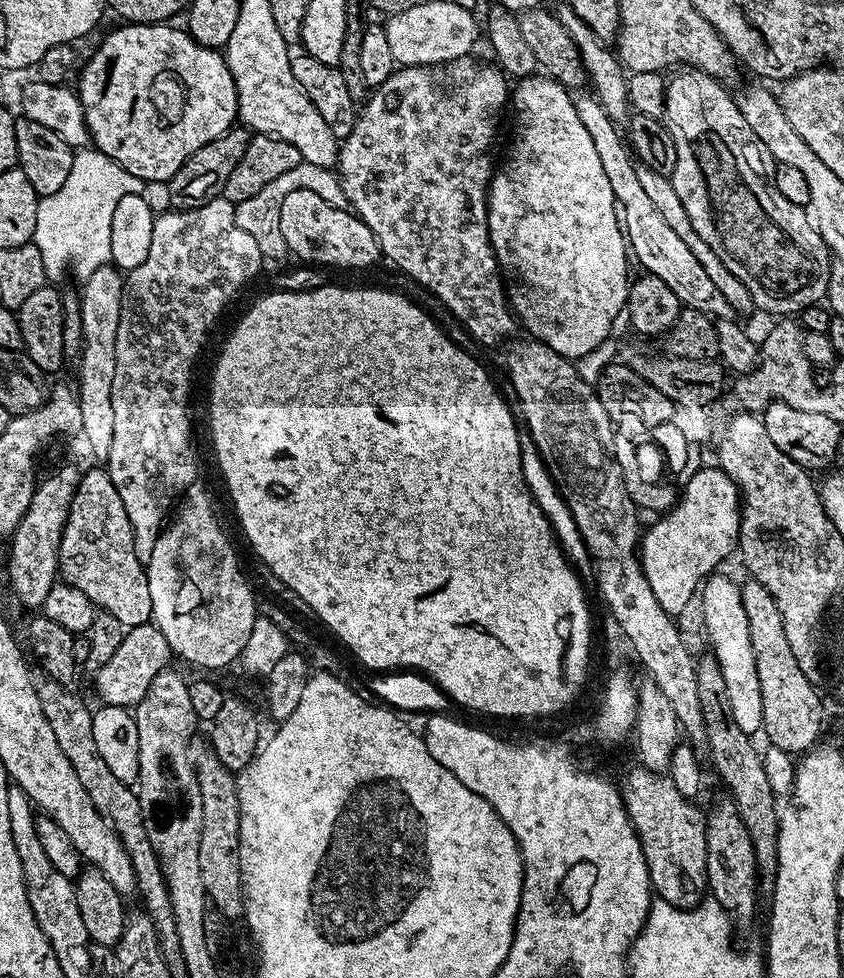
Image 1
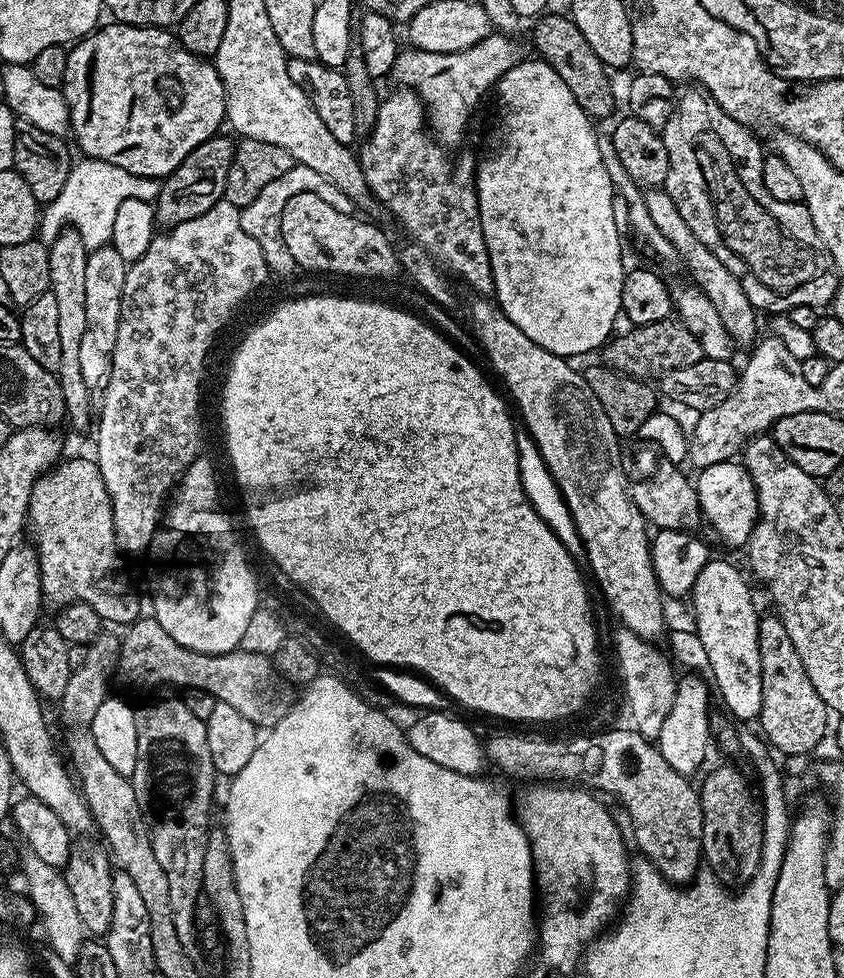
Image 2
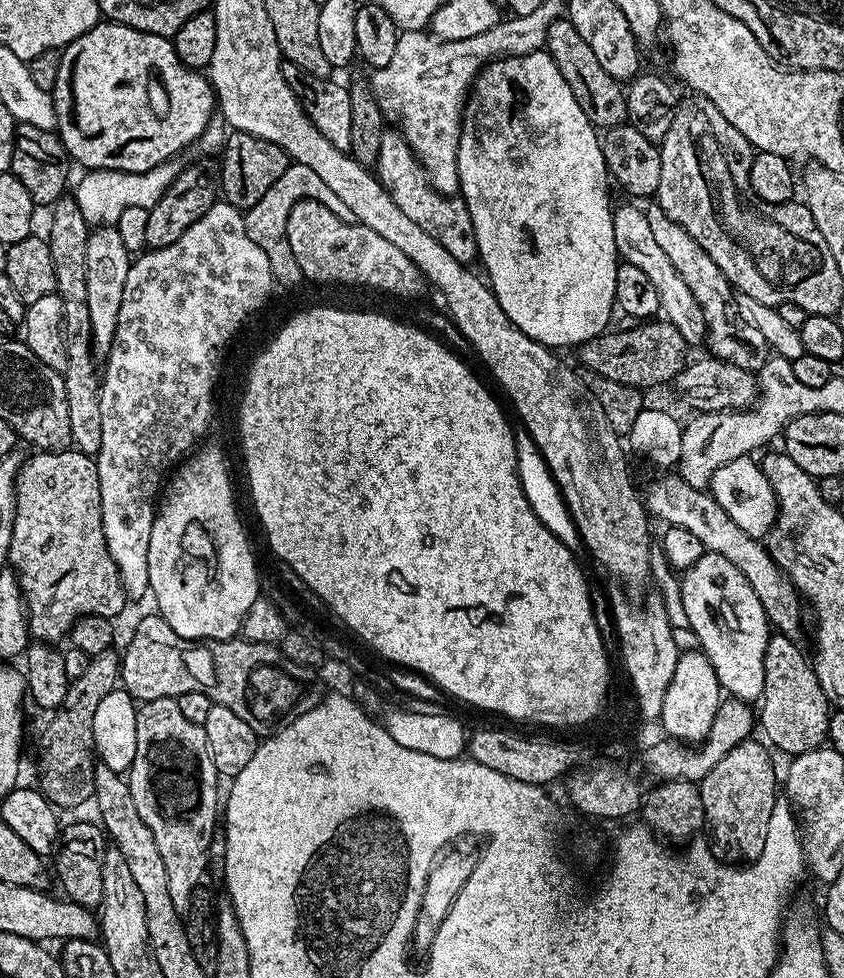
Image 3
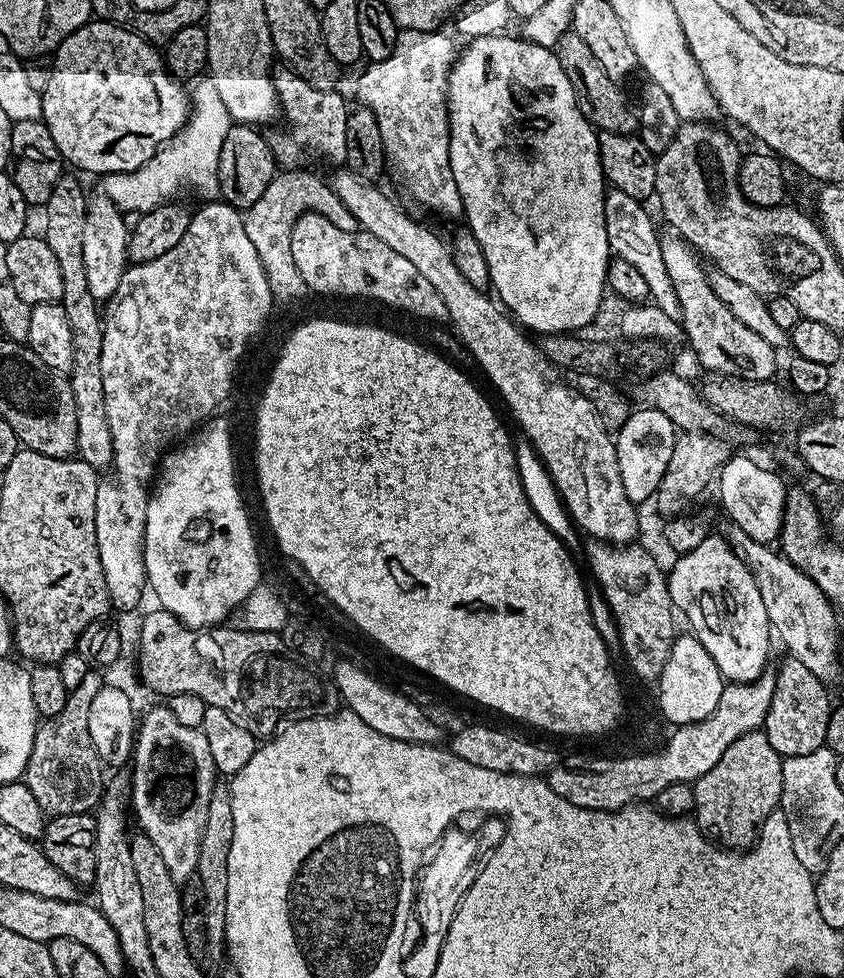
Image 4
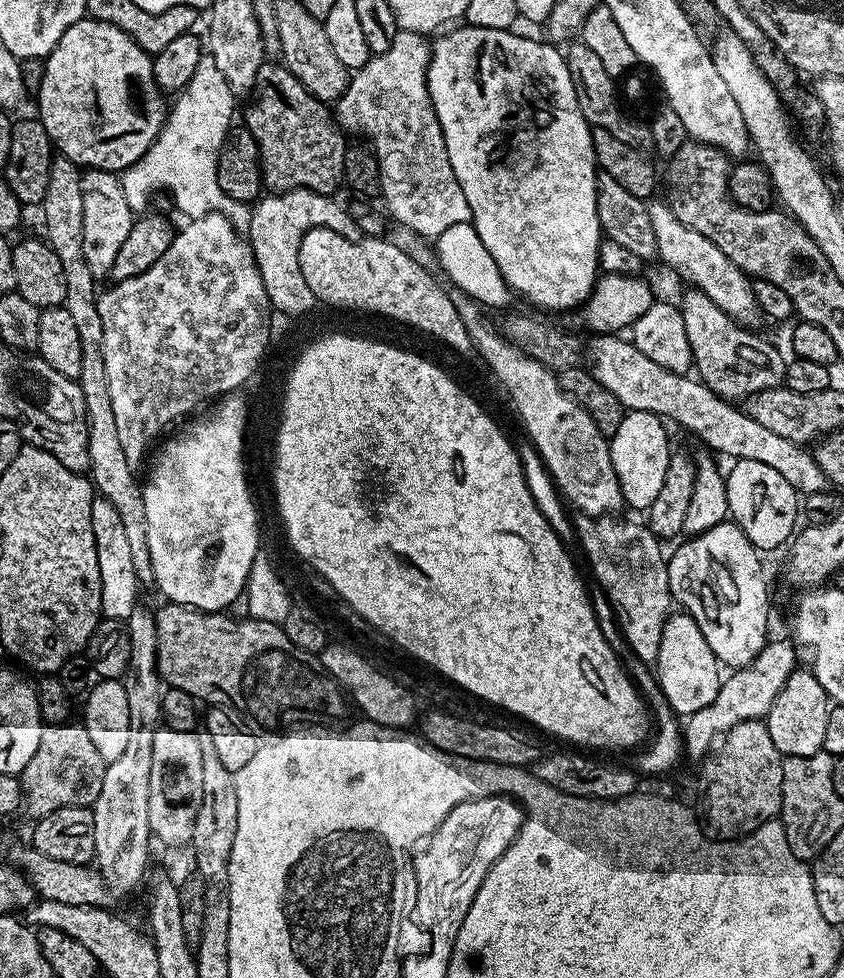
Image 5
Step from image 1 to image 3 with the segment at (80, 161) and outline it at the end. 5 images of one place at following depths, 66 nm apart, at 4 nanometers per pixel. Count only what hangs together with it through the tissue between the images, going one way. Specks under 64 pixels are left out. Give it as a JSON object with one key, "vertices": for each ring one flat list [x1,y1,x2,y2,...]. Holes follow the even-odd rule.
{"vertices":[[176,162,159,164,148,172,106,172,103,170,88,170,83,173,80,185,74,191,74,198,78,202,78,210,87,218,92,226,115,225,118,214,126,210,126,206,142,206,153,208,166,194,170,182,179,174,181,165]]}

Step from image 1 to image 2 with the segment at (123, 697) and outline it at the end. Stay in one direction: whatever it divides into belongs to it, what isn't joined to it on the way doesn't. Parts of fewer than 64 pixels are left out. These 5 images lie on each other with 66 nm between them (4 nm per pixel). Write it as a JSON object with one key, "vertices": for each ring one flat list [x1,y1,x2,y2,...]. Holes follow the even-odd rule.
{"vertices":[[155,618,144,619,133,620,131,624,127,625,125,632,128,633,123,633,120,642,119,679,124,679,126,683,133,684,136,688,152,688,155,684,173,684,174,687,180,688,179,690,201,688,206,690,206,694,210,694,216,701,221,700,226,702,226,706,234,706,234,710,241,712,244,717,250,718,250,722,254,722,257,729,260,730,272,728,292,708,294,703,293,685,289,684,276,671,276,667,269,657,243,650,217,656,207,656,201,652,186,650,182,646,178,646,178,642,174,642,174,638,170,638,170,634,166,634,166,630,162,630,162,626]]}

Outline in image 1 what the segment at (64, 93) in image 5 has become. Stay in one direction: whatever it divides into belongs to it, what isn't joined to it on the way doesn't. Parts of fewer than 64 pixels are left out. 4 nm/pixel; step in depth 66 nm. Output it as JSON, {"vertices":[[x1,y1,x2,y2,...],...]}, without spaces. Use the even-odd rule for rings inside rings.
{"vertices":[[125,23,124,28,116,28,96,49,92,52,92,57,84,64,84,69,80,72,80,88,78,87,78,95,80,102,84,107,84,117,86,118,86,126,91,143,102,154,106,154,114,162,118,162,129,172,133,178,147,182,147,180,161,180,167,182,171,180,174,173,184,165,186,158,190,158,190,154,194,154,194,150,198,150,202,146,206,146,206,142,214,142,214,138,223,136,229,128,237,123,236,107,238,106,238,98,236,97,236,87,234,86,234,78,230,74,228,64,225,62,223,55,217,49,207,48,198,42,194,42,194,38,189,36,183,27,172,28,171,23,166,24,130,24]]}

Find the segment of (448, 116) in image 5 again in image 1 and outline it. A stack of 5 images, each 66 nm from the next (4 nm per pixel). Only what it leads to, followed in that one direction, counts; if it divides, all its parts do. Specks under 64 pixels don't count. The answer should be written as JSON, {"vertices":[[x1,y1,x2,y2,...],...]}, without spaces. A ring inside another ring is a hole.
{"vertices":[[537,74,523,77,520,84,511,89,510,108,516,111,516,141,512,144,512,157,504,165,497,167,492,173,492,182,488,185,488,233,490,246,496,252,496,265,500,268,500,275,506,281,506,291,509,305,522,328,528,331,531,339,539,340,559,356,576,362,584,355,590,354,600,343,613,335,612,327,616,319,621,319,628,303,628,260,630,264,630,249,622,227,621,217,618,215,618,205,614,198,614,190,610,190,610,182,602,171,602,162,594,150,594,138,582,126,578,119,578,110,573,93,563,84,553,80,547,74]]}

